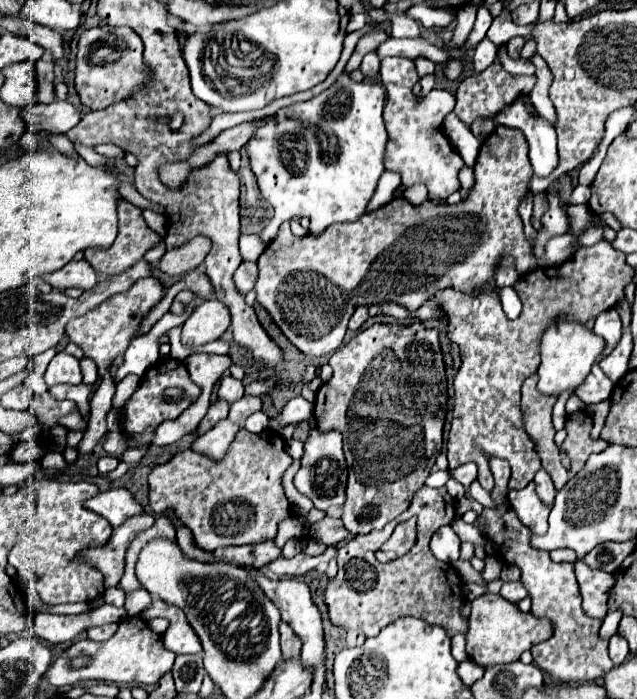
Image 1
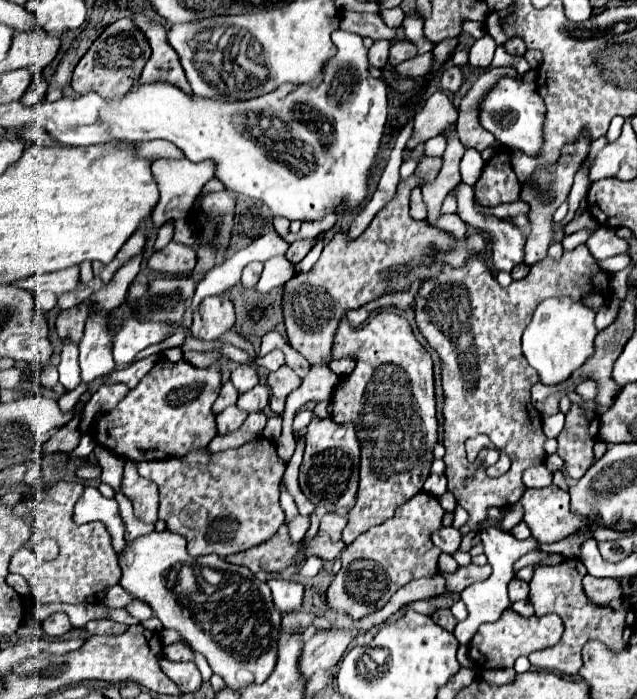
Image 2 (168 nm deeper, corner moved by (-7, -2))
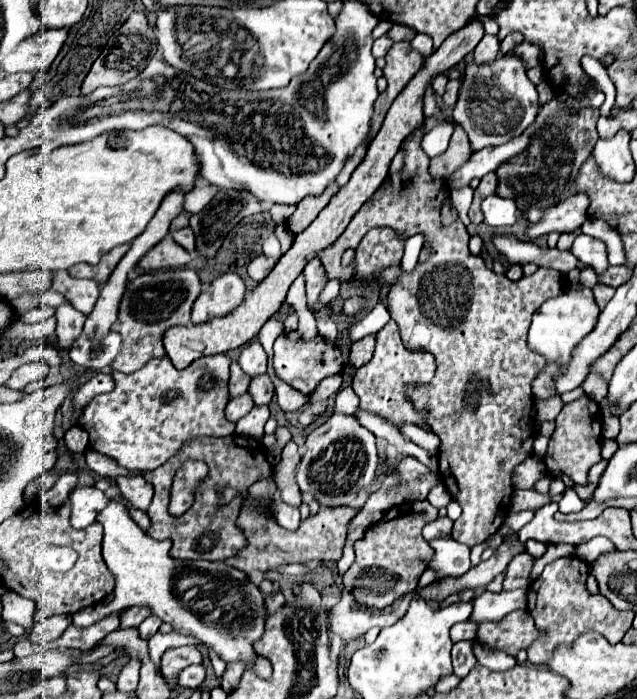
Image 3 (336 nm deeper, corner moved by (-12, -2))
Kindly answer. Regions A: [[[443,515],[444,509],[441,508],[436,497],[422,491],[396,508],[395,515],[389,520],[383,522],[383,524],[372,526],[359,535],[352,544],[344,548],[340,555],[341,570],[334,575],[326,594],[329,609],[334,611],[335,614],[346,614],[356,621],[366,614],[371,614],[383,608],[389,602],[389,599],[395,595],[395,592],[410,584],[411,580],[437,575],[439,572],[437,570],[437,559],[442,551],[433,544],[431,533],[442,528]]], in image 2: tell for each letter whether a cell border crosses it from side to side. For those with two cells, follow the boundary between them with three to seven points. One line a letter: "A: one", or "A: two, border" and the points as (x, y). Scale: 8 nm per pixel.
A: one

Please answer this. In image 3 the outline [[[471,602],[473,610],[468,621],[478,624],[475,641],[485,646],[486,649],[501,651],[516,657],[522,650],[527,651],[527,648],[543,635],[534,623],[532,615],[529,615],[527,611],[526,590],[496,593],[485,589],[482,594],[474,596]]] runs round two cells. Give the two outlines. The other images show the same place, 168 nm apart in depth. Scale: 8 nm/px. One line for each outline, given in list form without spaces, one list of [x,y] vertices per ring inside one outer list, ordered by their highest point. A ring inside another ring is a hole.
[[[484,590],[482,594],[474,596],[472,613],[468,618],[474,624],[484,624],[503,620],[510,612],[527,609],[527,591],[491,592]]]
[[[527,609],[510,612],[497,622],[479,624],[477,630],[475,641],[486,649],[501,651],[512,657],[522,650],[527,651],[543,635]]]

